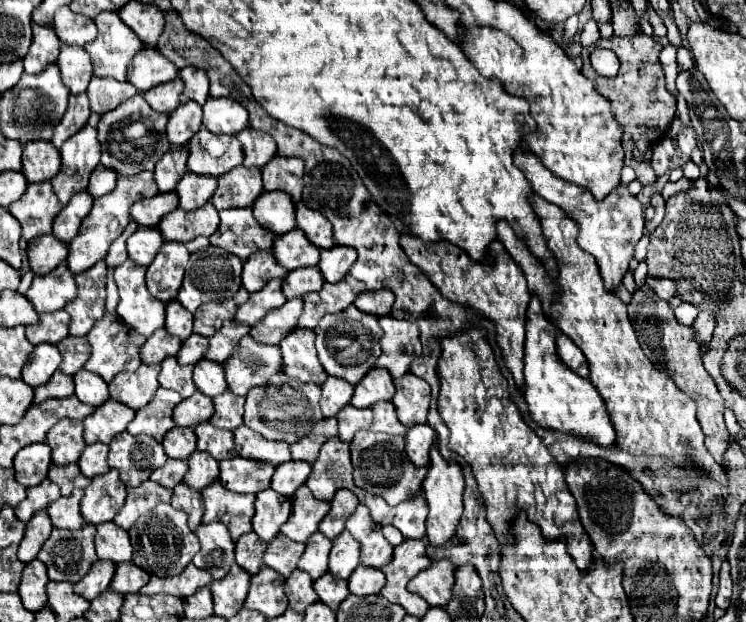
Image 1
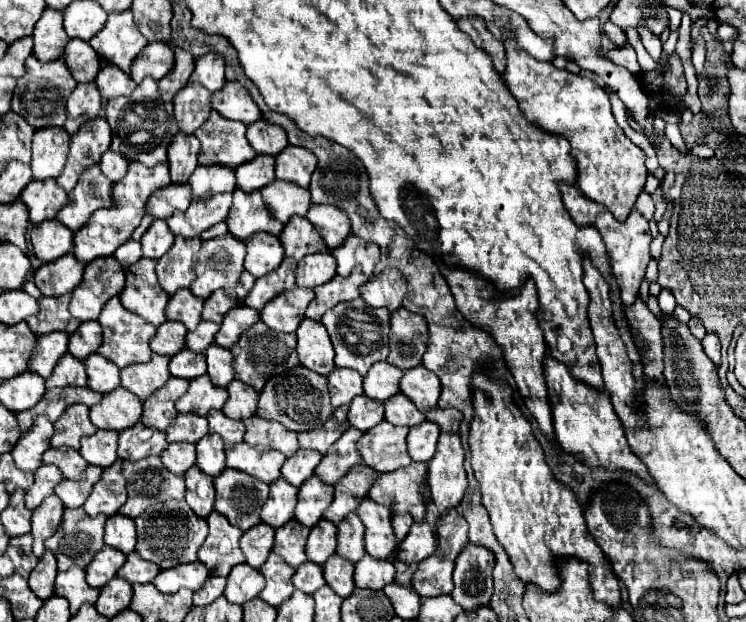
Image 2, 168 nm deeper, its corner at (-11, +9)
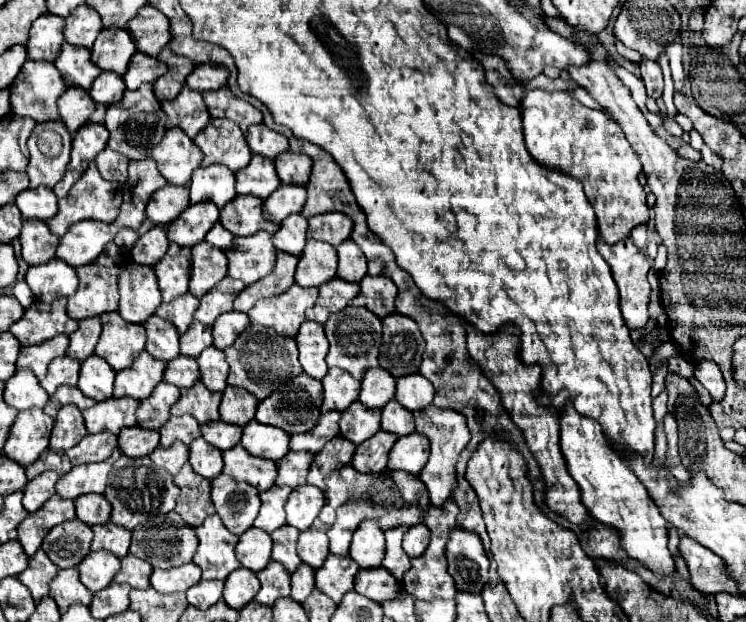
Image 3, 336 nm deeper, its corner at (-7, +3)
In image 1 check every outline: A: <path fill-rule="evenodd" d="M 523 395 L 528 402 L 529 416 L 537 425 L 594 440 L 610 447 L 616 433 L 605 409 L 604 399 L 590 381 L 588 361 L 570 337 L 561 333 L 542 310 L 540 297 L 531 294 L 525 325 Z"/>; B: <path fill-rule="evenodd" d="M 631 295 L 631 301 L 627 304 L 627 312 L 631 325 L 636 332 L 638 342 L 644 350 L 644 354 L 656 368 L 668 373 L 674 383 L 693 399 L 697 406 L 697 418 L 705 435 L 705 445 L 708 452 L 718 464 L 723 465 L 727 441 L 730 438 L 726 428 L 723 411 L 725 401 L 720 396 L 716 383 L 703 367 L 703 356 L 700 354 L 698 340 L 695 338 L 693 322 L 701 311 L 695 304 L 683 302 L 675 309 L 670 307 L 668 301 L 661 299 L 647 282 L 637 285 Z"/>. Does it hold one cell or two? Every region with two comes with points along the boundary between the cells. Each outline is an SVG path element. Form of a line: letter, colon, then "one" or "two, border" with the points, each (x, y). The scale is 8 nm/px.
A: two, border (560, 331), (555, 338), (557, 355), (573, 372), (588, 378)
B: two, border (674, 309), (673, 316), (681, 324), (692, 326)

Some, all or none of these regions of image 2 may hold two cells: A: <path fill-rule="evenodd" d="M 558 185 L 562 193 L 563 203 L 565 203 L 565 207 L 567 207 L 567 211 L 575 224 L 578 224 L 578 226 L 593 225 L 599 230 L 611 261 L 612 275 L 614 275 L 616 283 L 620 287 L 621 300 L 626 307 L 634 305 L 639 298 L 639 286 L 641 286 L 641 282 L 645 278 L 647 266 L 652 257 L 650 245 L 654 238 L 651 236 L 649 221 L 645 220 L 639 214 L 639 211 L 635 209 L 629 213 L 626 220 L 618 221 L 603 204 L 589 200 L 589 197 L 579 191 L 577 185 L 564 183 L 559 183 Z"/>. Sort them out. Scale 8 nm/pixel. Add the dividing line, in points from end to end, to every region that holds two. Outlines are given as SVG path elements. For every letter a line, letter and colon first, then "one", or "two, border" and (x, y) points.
A: one

